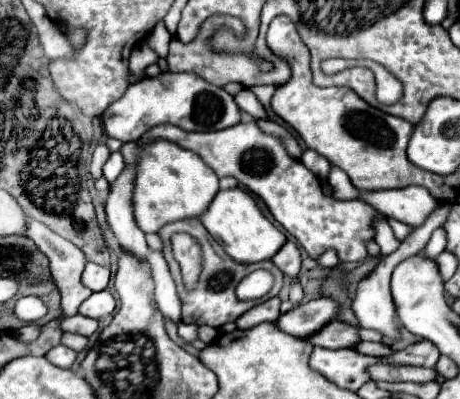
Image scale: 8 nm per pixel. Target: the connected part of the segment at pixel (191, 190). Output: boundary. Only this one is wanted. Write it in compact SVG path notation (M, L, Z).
M155 141L155 143L147 145L145 149L139 149L135 143L125 143L121 147L121 153L125 157L125 163L131 163L131 161L137 163L133 203L135 203L135 219L139 221L139 227L145 233L157 233L163 225L173 223L173 221L181 221L187 217L199 217L207 209L207 205L213 201L215 193L219 191L219 179L217 179L215 171L211 171L197 153L191 153L175 143Z

